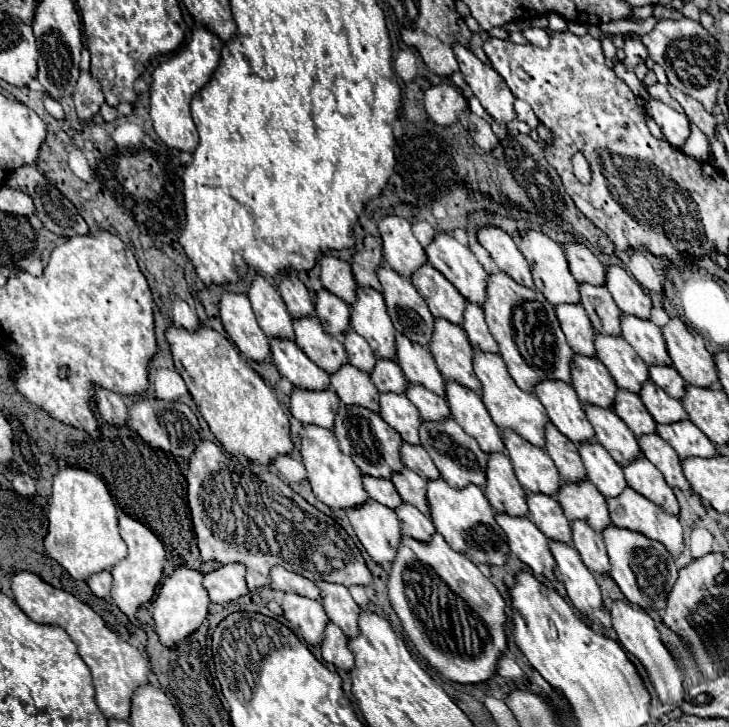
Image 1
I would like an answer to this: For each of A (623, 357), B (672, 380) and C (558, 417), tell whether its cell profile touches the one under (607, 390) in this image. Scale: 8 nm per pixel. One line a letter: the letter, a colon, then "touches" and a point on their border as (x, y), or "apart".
A: touches (607, 370)
B: apart
C: touches (576, 393)

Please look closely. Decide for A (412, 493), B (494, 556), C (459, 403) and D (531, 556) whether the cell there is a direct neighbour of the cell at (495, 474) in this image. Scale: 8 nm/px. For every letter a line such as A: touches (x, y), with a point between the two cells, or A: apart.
A: apart
B: touches (487, 500)
C: touches (496, 451)
D: touches (510, 514)

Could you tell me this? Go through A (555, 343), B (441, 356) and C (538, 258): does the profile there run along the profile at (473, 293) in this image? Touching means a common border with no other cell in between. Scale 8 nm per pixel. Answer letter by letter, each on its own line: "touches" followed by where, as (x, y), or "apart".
A: touches (485, 289)
B: apart
C: apart

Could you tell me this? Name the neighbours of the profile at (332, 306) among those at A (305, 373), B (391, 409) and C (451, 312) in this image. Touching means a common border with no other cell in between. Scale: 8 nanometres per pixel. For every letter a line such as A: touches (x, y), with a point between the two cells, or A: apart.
A: apart
B: apart
C: apart

